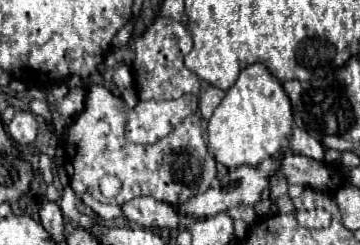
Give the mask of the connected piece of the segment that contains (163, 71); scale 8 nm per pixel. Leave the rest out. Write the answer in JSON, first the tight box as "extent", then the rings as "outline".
{"extent":[133,18,199,100],"outline":[[[157,18],[155,24],[135,40],[135,60],[133,60],[133,78],[137,84],[139,100],[173,100],[185,94],[199,94],[197,76],[185,68],[183,58],[193,48],[193,40],[189,38],[183,24],[173,22],[169,18]]]}

